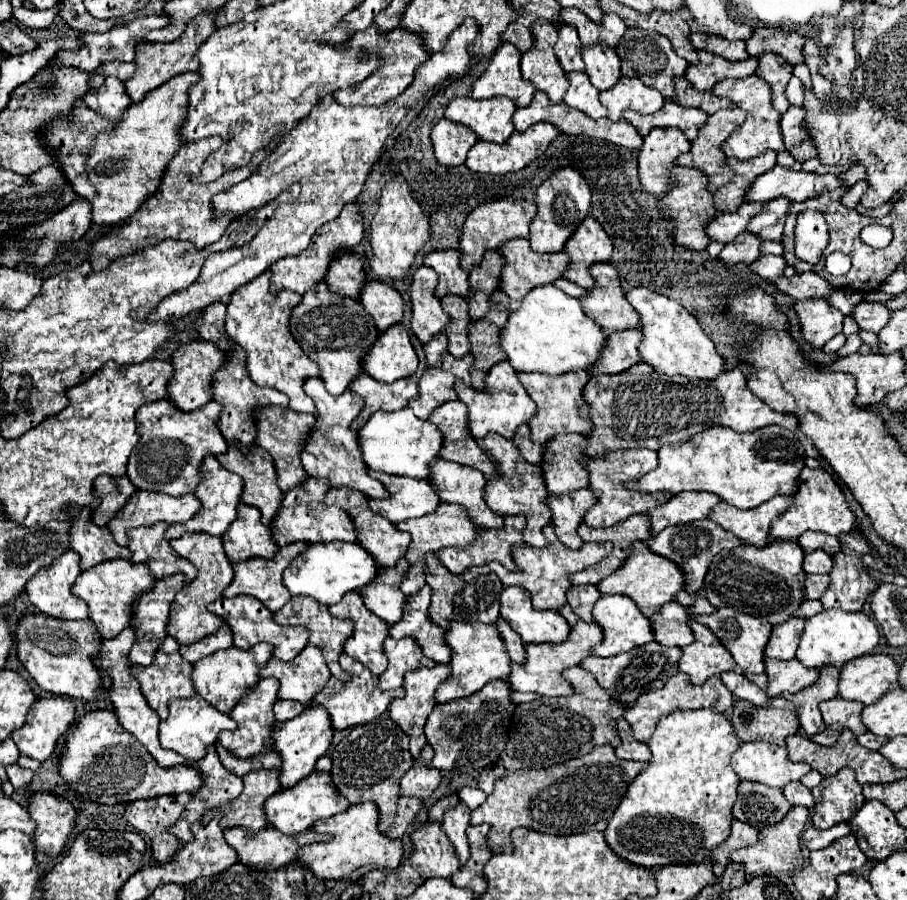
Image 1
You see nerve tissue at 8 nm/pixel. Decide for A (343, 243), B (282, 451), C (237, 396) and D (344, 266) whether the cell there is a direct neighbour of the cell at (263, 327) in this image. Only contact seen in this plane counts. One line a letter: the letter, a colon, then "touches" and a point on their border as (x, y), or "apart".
A: touches (281, 289)
B: touches (300, 412)
C: touches (257, 383)
D: apart

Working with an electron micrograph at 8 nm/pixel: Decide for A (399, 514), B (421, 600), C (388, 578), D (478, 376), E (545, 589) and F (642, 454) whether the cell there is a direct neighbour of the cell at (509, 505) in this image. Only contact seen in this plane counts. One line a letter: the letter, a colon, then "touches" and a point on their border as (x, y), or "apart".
A: apart
B: apart
C: apart
D: apart
E: touches (544, 537)
F: apart

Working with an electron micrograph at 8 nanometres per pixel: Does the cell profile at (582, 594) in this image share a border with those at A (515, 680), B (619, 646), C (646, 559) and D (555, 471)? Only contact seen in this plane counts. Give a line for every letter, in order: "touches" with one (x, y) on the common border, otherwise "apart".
A: touches (585, 621)
B: touches (592, 607)
C: touches (598, 590)
D: apart

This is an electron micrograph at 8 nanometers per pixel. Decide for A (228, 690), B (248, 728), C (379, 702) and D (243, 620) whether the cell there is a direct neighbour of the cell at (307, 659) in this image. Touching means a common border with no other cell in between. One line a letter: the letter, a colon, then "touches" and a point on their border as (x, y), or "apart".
A: touches (264, 667)
B: touches (278, 683)
C: touches (319, 690)
D: touches (289, 659)

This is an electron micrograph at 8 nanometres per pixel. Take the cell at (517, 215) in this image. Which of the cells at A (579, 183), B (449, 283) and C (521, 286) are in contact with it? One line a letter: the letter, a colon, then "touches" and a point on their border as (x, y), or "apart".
A: touches (532, 220)
B: touches (459, 261)
C: touches (510, 238)

